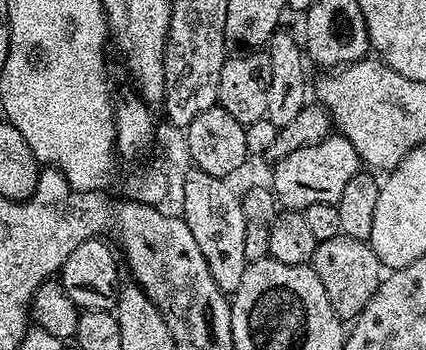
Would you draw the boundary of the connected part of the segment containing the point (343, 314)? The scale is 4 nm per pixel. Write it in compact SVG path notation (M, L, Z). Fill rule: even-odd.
M344 234L334 236L334 240L316 243L316 251L310 263L312 271L322 280L330 308L341 320L354 320L370 304L370 296L382 281L382 265L368 242L348 238ZM381 272L381 274L380 274Z

